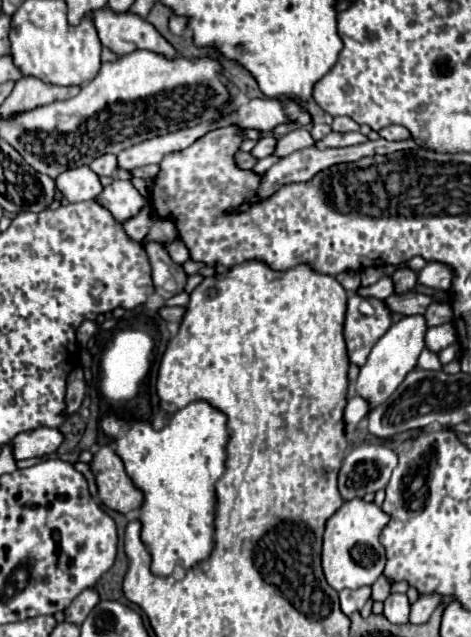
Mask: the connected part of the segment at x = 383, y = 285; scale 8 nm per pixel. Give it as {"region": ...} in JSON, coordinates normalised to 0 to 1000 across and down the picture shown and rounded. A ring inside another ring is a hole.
{"region":[[[813,433],[800,446],[783,449],[783,452],[762,452],[758,455],[766,465],[792,465],[792,468],[826,468],[839,462],[839,449],[834,449],[834,436],[830,433]]]}

